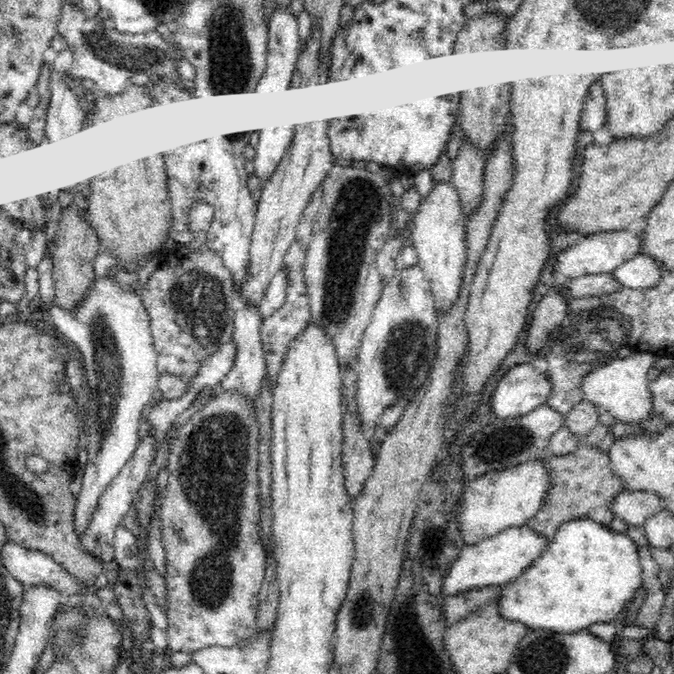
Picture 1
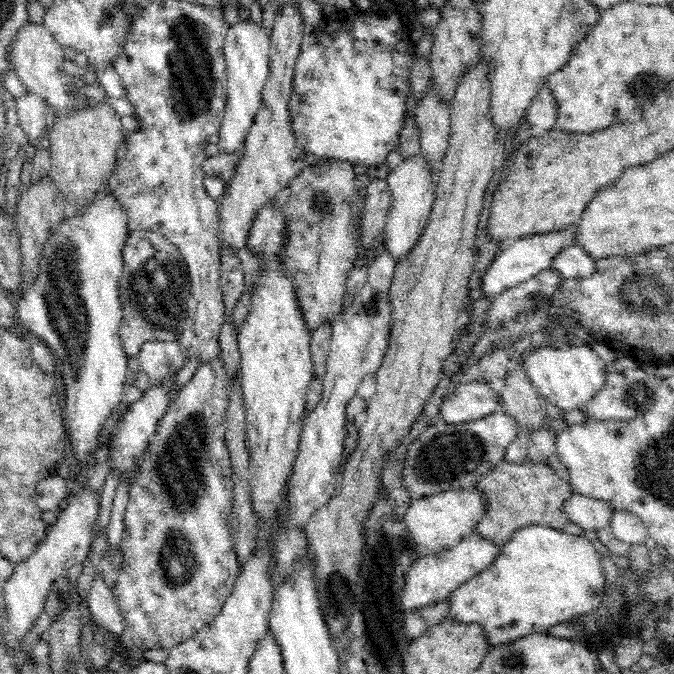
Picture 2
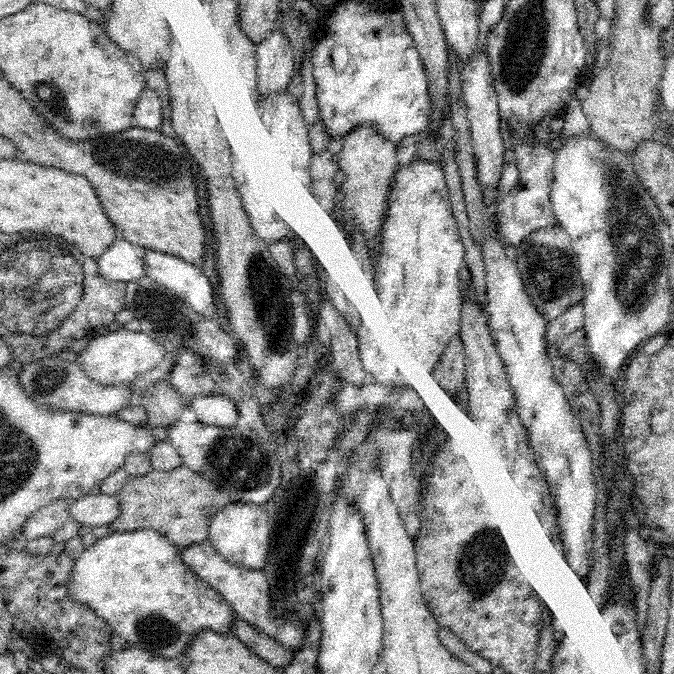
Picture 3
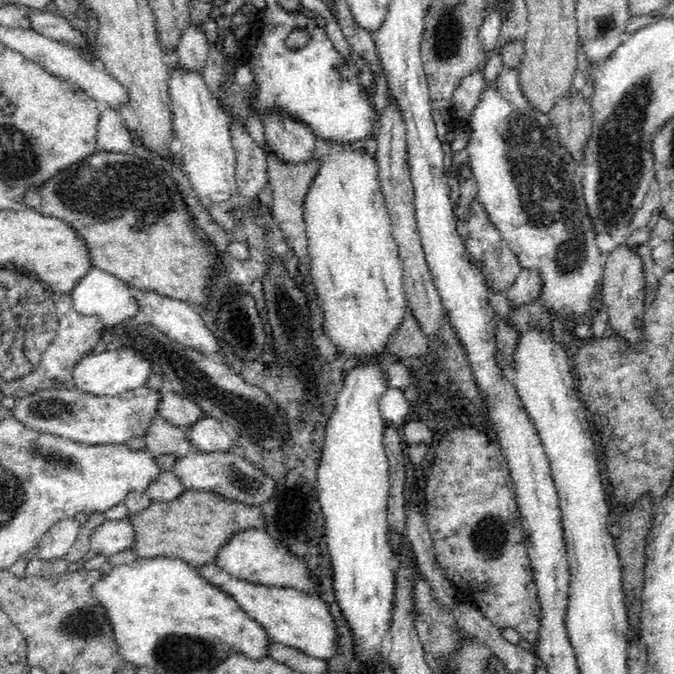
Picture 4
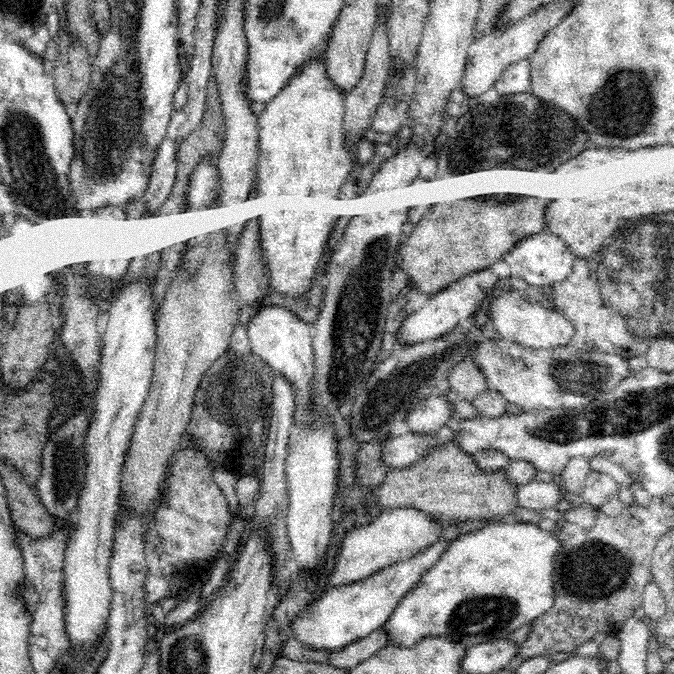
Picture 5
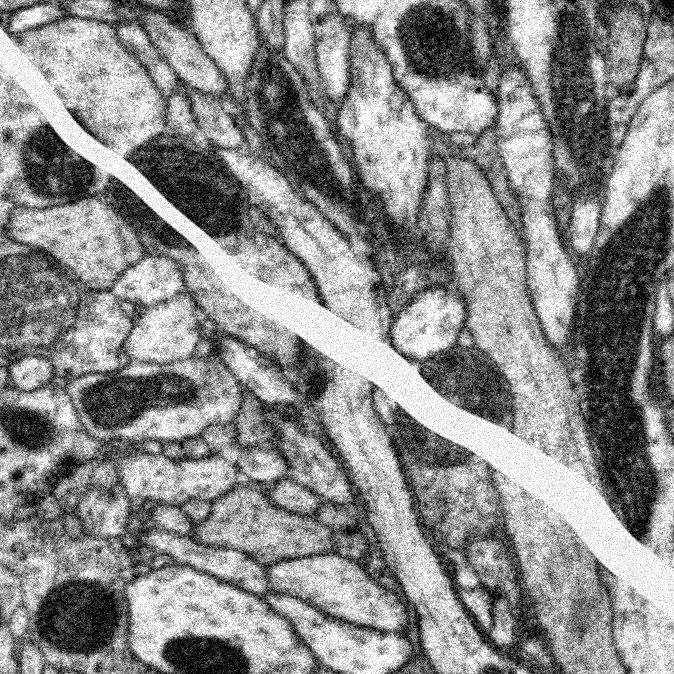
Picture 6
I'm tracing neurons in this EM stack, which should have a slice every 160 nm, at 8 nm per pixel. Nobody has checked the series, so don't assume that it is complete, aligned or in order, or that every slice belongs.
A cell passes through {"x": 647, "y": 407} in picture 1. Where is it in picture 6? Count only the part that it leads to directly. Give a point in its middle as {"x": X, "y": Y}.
{"x": 168, "y": 332}

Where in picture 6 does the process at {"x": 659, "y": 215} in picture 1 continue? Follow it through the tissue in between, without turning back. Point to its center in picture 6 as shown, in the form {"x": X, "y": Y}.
{"x": 88, "y": 237}

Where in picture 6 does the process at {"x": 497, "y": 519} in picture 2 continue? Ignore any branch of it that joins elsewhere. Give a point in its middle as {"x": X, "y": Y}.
{"x": 245, "y": 520}

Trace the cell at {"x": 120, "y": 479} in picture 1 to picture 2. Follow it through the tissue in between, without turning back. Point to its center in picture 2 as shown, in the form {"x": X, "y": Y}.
{"x": 66, "y": 547}

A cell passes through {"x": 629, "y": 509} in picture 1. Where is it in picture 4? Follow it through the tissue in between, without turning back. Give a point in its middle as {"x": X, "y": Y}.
{"x": 112, "y": 537}

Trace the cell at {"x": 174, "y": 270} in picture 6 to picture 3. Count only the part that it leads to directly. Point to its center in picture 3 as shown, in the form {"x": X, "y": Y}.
{"x": 122, "y": 262}

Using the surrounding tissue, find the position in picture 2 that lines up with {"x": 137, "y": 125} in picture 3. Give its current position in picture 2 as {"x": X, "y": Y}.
{"x": 540, "y": 127}

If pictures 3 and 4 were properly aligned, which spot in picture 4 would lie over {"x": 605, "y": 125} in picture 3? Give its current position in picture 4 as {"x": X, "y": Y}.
{"x": 531, "y": 115}

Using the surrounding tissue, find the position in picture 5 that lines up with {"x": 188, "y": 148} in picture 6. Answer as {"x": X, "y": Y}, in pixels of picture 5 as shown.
{"x": 496, "y": 112}

